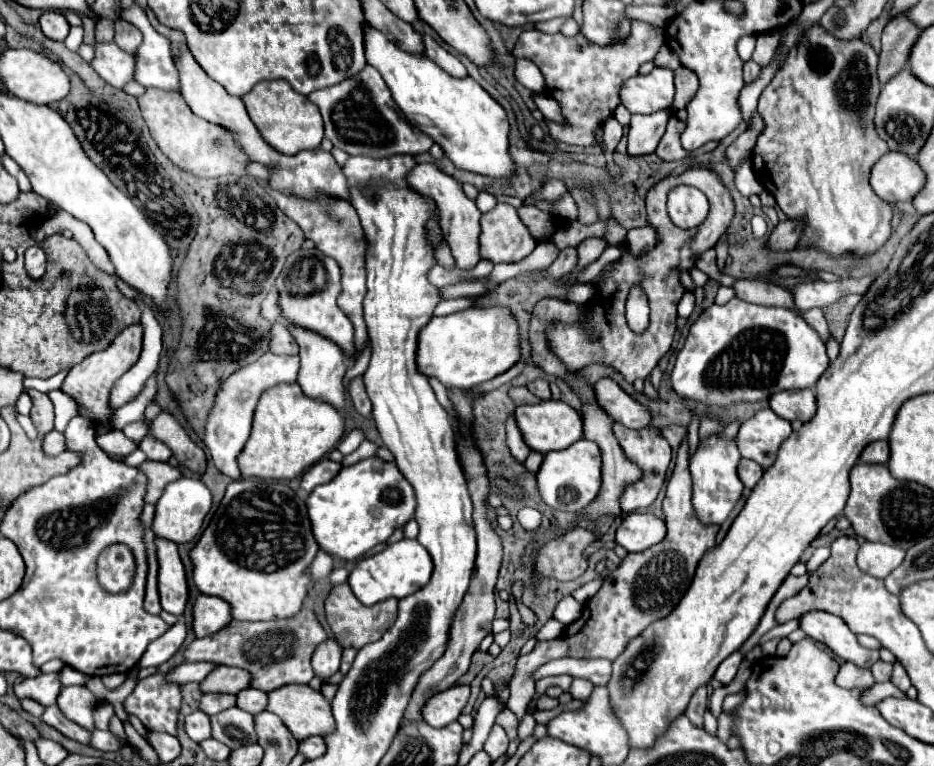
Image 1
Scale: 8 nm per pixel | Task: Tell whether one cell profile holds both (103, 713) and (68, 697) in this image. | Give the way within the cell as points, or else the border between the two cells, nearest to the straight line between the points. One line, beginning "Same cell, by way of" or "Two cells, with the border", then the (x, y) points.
Two cells, with the border (94, 729), (94, 720), (92, 715), (93, 710), (95, 709), (95, 706), (98, 704), (99, 700)

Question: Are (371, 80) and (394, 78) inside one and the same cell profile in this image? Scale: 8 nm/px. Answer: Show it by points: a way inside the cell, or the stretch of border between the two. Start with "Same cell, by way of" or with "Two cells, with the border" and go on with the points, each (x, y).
Two cells, with the border (367, 64), (374, 66), (381, 73), (399, 110), (415, 128), (418, 128)

